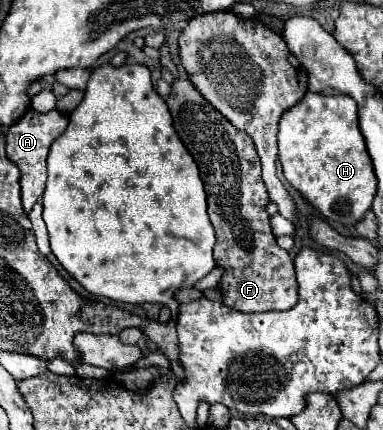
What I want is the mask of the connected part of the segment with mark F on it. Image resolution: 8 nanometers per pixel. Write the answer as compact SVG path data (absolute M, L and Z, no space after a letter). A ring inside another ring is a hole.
M175 79L165 103L171 111L175 131L193 155L205 183L207 213L217 233L213 255L217 267L223 269L217 285L223 303L243 313L291 309L299 301L293 259L277 245L271 231L269 215L265 213L269 197L261 181L261 161L253 139L233 127L189 79Z

